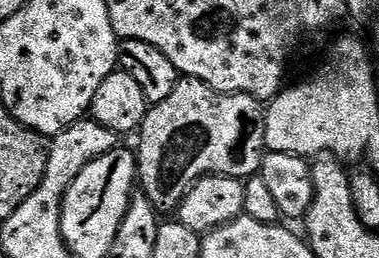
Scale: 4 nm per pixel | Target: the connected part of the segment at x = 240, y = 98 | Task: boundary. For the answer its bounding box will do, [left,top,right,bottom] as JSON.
[135,78,267,216]

